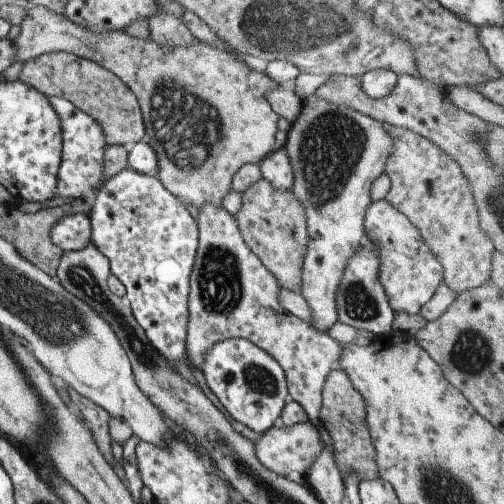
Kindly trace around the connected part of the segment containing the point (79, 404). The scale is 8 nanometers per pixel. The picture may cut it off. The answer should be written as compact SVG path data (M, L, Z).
M68 388L67 391L72 406L79 410L79 414L83 416L83 420L91 427L91 434L105 462L107 462L107 464L115 470L115 474L125 482L125 474L123 474L123 470L121 470L121 465L117 464L117 462L111 458L111 451L109 450L108 412L104 408L101 408L101 406L97 406L94 402L91 402L88 398L81 396L77 391L71 388Z

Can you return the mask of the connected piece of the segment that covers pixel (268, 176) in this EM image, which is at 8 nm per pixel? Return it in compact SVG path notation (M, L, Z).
M283 147L263 158L257 166L260 171L260 178L265 180L273 189L280 189L281 191L292 189L293 176Z

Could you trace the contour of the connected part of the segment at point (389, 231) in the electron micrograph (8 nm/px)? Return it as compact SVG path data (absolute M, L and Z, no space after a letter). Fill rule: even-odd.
M384 199L372 201L364 215L367 239L376 242L380 266L378 278L394 313L416 314L442 283L442 267L427 249L419 232Z

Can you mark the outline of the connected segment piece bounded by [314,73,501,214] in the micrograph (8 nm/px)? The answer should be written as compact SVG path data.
M402 73L396 76L395 87L388 96L373 101L366 98L366 95L359 89L356 76L334 75L325 84L319 86L314 95L316 98L321 98L335 105L350 107L368 115L375 121L389 123L395 127L404 127L427 138L433 145L437 145L441 151L457 162L470 186L476 212L487 214L485 210L489 210L489 206L483 202L487 202L487 198L493 196L493 186L501 178L484 150L484 140L479 138L488 134L490 124L454 106L448 101L441 86L426 79L420 79L415 75Z

